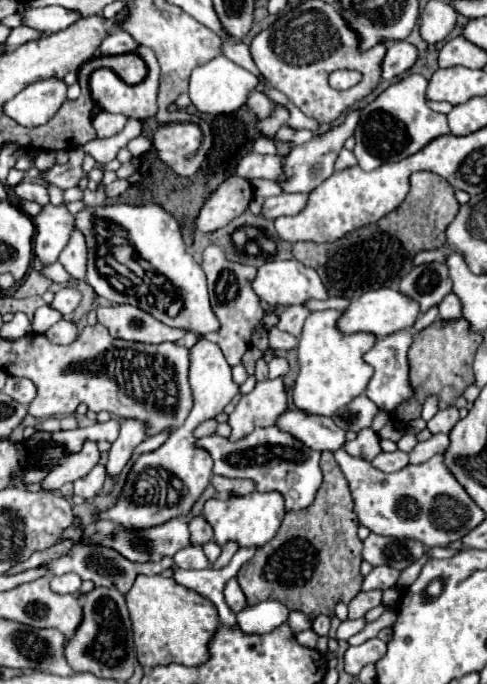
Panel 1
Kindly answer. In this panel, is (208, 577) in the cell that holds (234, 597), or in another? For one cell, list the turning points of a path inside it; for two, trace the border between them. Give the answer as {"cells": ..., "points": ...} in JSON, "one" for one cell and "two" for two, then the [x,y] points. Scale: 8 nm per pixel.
{"cells":"two","points":[[236,577],[231,578],[225,584],[225,589],[223,590],[226,605],[229,606],[229,608],[236,615]]}

